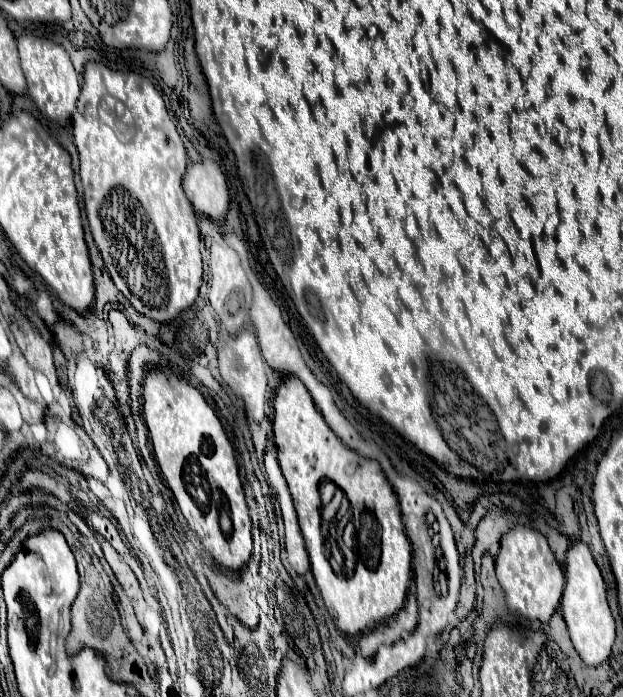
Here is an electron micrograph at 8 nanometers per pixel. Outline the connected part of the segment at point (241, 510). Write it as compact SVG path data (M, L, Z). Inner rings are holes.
M159 369L147 373L143 399L143 417L149 427L155 459L189 527L199 535L203 547L215 561L229 569L243 567L253 549L251 517L239 479L235 451L215 409L205 401L201 391L183 377ZM223 523L225 533L221 529Z

